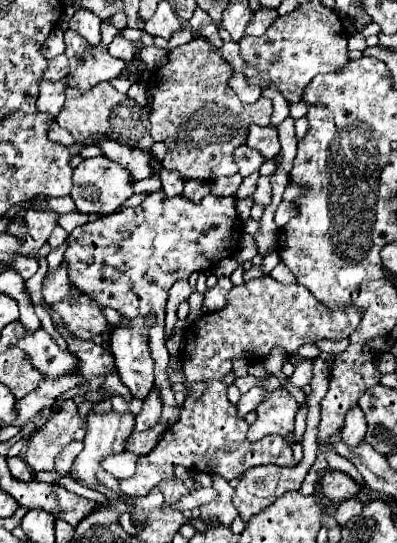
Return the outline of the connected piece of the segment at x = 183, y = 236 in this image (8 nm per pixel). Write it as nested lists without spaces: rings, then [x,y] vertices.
[[[156,190],[150,192],[140,206],[124,208],[110,216],[100,216],[96,220],[90,220],[88,224],[74,228],[66,238],[64,262],[72,286],[76,286],[82,294],[90,296],[100,306],[110,306],[128,318],[146,312],[154,312],[158,316],[158,322],[150,328],[150,348],[156,360],[156,388],[160,388],[162,404],[176,406],[174,392],[170,388],[168,374],[166,374],[170,354],[164,346],[164,308],[166,308],[168,290],[172,288],[174,282],[188,280],[192,272],[208,272],[220,260],[234,256],[240,236],[242,236],[242,222],[236,214],[234,196],[222,198],[222,196],[208,194],[198,204],[194,204],[186,196],[168,198],[164,190]]]

